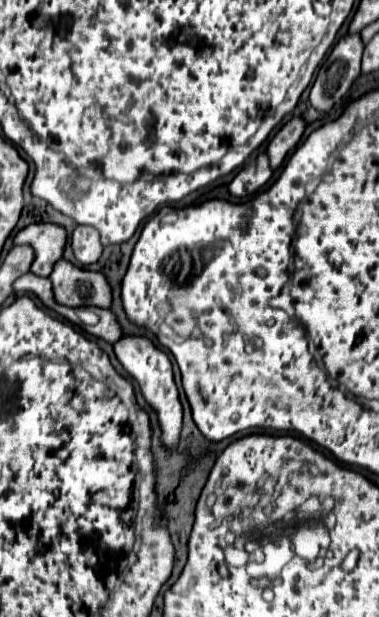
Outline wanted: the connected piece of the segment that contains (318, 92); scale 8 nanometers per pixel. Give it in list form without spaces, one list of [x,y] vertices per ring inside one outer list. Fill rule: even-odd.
[[[345,35],[321,63],[317,79],[311,87],[311,105],[319,111],[329,111],[351,87],[361,73],[361,35]]]

